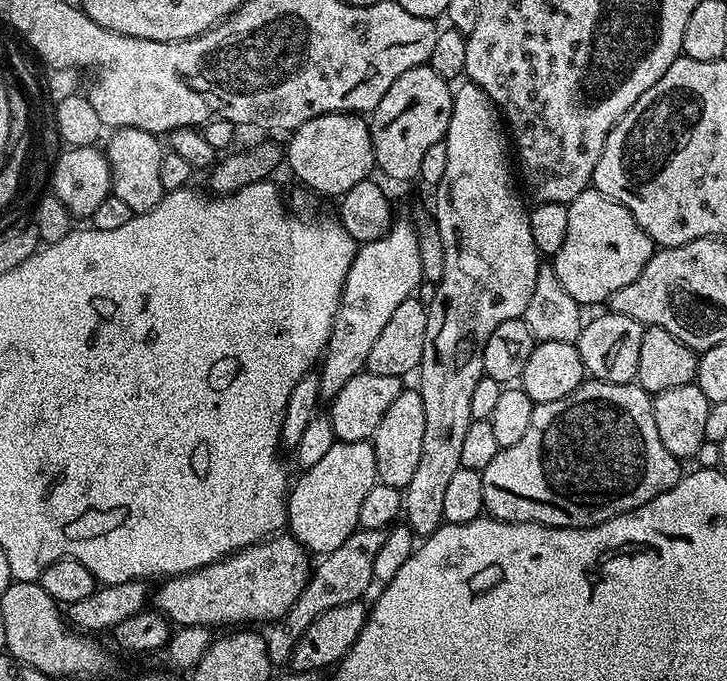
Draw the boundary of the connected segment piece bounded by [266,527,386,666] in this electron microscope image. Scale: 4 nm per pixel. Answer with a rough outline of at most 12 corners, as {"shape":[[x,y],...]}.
{"shape":[[357,528],[266,632],[273,665],[326,610],[374,584],[383,528]]}

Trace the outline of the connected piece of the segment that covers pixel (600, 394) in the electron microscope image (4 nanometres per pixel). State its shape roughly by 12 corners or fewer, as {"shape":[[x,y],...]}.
{"shape":[[639,384],[535,405],[493,520],[593,528],[679,482]]}

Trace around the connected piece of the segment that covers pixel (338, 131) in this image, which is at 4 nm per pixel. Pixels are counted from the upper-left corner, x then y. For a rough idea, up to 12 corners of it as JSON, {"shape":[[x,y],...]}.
{"shape":[[322,114],[287,137],[305,189],[343,197],[376,168],[369,121]]}

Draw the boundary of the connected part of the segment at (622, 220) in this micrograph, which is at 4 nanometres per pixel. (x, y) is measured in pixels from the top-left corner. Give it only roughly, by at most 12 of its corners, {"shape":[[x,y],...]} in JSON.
{"shape":[[606,194],[568,205],[558,282],[582,306],[630,286],[654,245]]}

